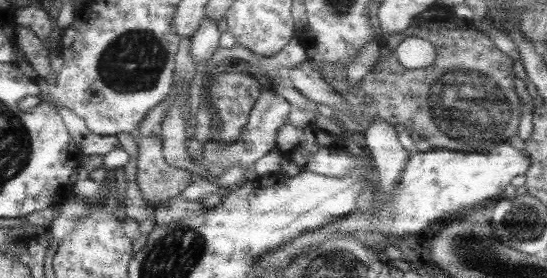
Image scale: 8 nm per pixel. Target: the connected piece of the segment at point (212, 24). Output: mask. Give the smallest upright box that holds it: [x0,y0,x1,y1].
[191,16,222,62]

